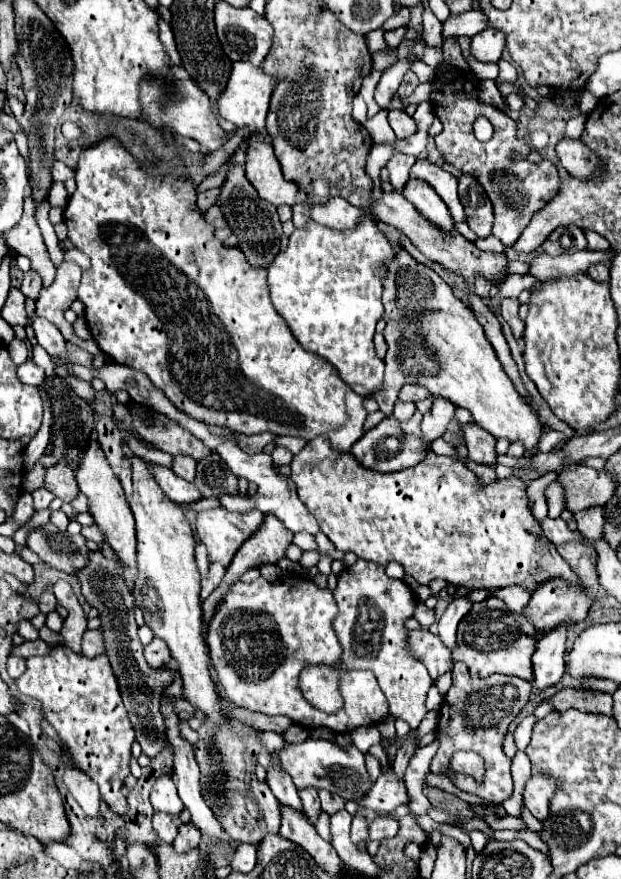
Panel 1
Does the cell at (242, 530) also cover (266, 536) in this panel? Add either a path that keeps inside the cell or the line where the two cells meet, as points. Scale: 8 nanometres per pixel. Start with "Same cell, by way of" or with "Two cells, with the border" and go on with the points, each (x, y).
Two cells, with the border (234, 557), (244, 545), (244, 542), (247, 542), (248, 538), (251, 538), (252, 534), (255, 534), (260, 529), (260, 526), (263, 526), (265, 515)

